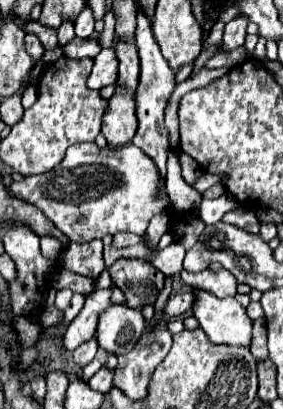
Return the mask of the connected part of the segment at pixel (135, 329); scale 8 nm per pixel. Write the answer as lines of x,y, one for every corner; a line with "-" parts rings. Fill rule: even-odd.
112,304
98,318
96,342
108,354
124,356
128,354
144,332
142,312
128,308
126,304

